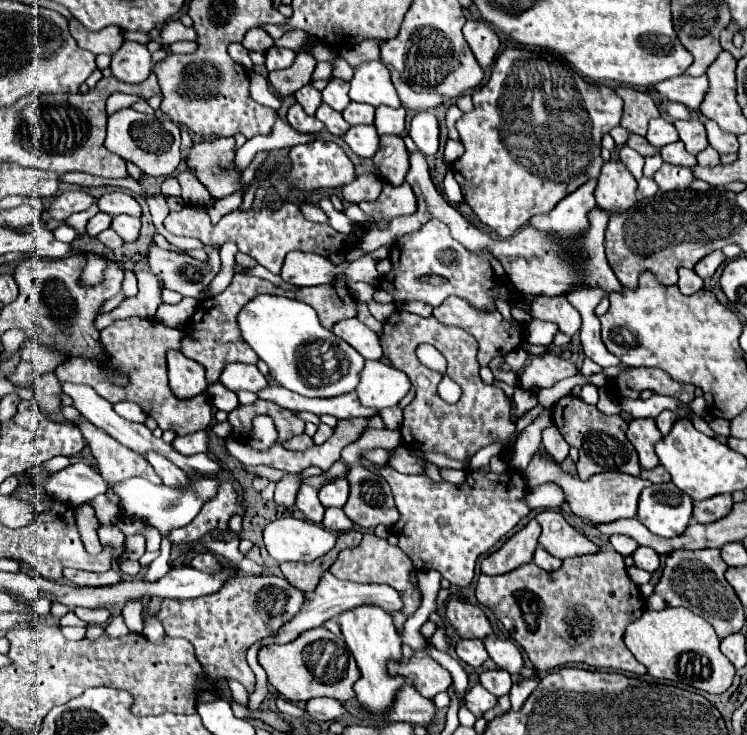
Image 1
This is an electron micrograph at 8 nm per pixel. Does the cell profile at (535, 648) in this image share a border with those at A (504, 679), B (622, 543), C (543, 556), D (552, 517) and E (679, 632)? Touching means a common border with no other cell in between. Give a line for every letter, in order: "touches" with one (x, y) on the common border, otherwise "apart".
A: apart
B: touches (615, 549)
C: touches (545, 569)
D: touches (584, 554)
E: touches (628, 647)

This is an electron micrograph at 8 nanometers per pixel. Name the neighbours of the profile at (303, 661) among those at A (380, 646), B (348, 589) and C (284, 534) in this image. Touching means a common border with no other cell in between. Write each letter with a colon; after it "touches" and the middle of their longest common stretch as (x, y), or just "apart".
A: touches (356, 665)
B: touches (294, 640)
C: apart

